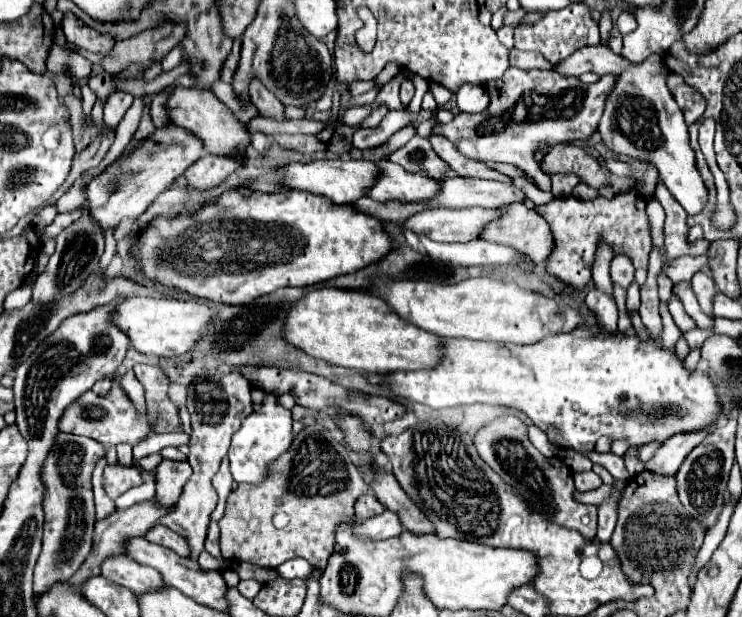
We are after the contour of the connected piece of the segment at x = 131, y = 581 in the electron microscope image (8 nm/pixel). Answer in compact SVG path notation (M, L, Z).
M111 556L103 562L103 576L115 584L121 584L129 590L133 590L135 594L143 594L149 590L159 590L165 588L167 584L163 582L163 578L159 576L159 572L155 572L155 568L143 566L135 560L131 560L129 556Z

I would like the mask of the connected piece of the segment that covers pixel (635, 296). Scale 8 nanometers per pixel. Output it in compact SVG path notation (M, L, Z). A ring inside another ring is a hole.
M635 280L631 282L631 286L627 289L627 299L626 299L626 308L627 313L630 316L630 313L634 310L638 311L640 306L640 287Z

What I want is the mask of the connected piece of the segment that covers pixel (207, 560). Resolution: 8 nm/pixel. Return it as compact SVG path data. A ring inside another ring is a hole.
M203 550L199 554L199 560L197 560L205 570L219 570L223 572L227 568L227 562L225 560L219 560L219 558L213 558L211 554L207 554L207 550Z

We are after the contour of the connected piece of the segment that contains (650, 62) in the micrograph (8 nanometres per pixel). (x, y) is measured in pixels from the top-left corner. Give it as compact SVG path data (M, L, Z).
M603 44L585 46L567 56L563 62L555 64L553 72L559 72L561 76L577 76L577 72L597 72L599 76L617 74L619 80L607 98L605 112L599 122L603 144L617 154L625 154L635 160L650 160L657 167L659 178L675 200L685 208L685 212L689 216L701 212L707 202L707 188L695 166L687 124L667 88L669 68L665 64L665 54L651 54L645 62L631 64L613 54Z

